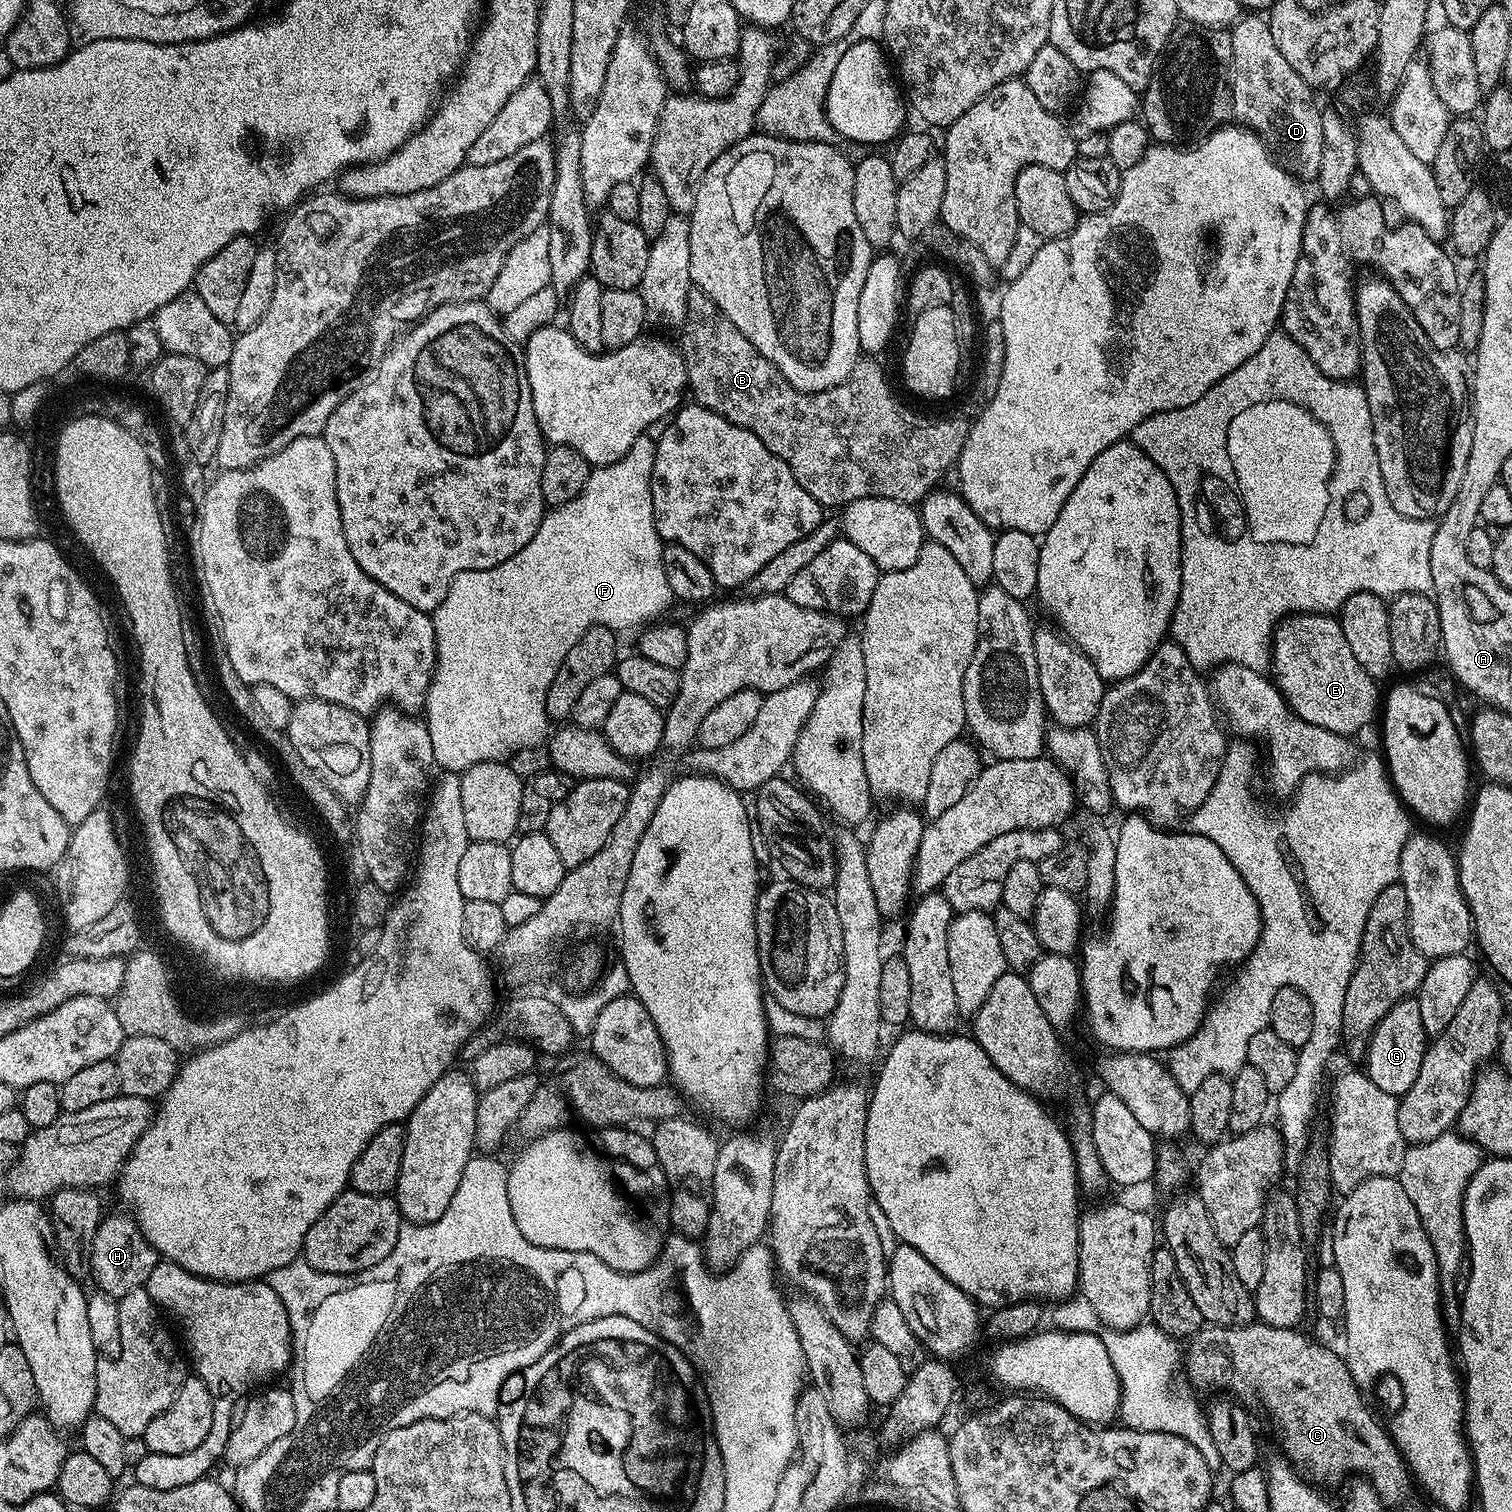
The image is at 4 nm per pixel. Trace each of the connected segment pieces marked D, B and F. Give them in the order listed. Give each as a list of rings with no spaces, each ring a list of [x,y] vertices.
[[[1241,15],[1230,31],[1232,53],[1228,73],[1233,117],[1248,131],[1255,132],[1297,180],[1315,181],[1322,166],[1322,112],[1316,109],[1313,89],[1282,58],[1263,15]]]
[[[699,290],[688,293],[686,318],[678,335],[691,399],[753,432],[775,456],[790,466],[798,486],[822,506],[828,507],[829,504],[839,509],[867,496],[919,505],[939,485],[936,483],[947,474],[948,467],[951,464],[953,467],[960,459],[960,451],[968,437],[969,421],[931,420],[928,416],[911,412],[892,393],[891,386],[884,381],[884,368],[872,361],[875,359],[857,360],[854,370],[850,370],[848,377],[838,386],[821,392],[803,392],[790,386],[778,366],[766,359],[752,345],[750,338],[746,338],[746,334],[722,314],[715,302]]]
[[[648,434],[639,436],[625,456],[618,458],[618,462],[593,467],[589,471],[586,486],[582,486],[582,490],[575,498],[545,511],[544,520],[538,526],[534,538],[530,538],[530,542],[526,542],[526,546],[522,546],[522,550],[518,550],[518,554],[514,554],[514,558],[506,558],[506,562],[502,562],[490,570],[470,570],[458,574],[458,578],[454,578],[450,590],[446,590],[446,598],[442,598],[436,611],[431,613],[436,639],[436,668],[432,671],[428,695],[424,697],[423,711],[428,712],[426,723],[437,769],[459,774],[478,762],[503,761],[511,752],[524,752],[527,748],[538,747],[540,743],[541,747],[550,736],[546,694],[550,690],[550,682],[554,682],[554,678],[558,674],[558,666],[562,666],[562,658],[566,658],[566,654],[570,654],[570,646],[574,646],[574,642],[578,642],[578,638],[582,638],[582,634],[586,634],[586,630],[590,630],[593,624],[601,624],[613,630],[632,628],[635,624],[644,626],[663,617],[660,615],[671,604],[674,604],[670,582],[666,582],[666,570],[662,566],[664,549],[661,538],[656,532],[652,513],[652,471],[654,470],[656,440],[650,437],[651,435]]]

